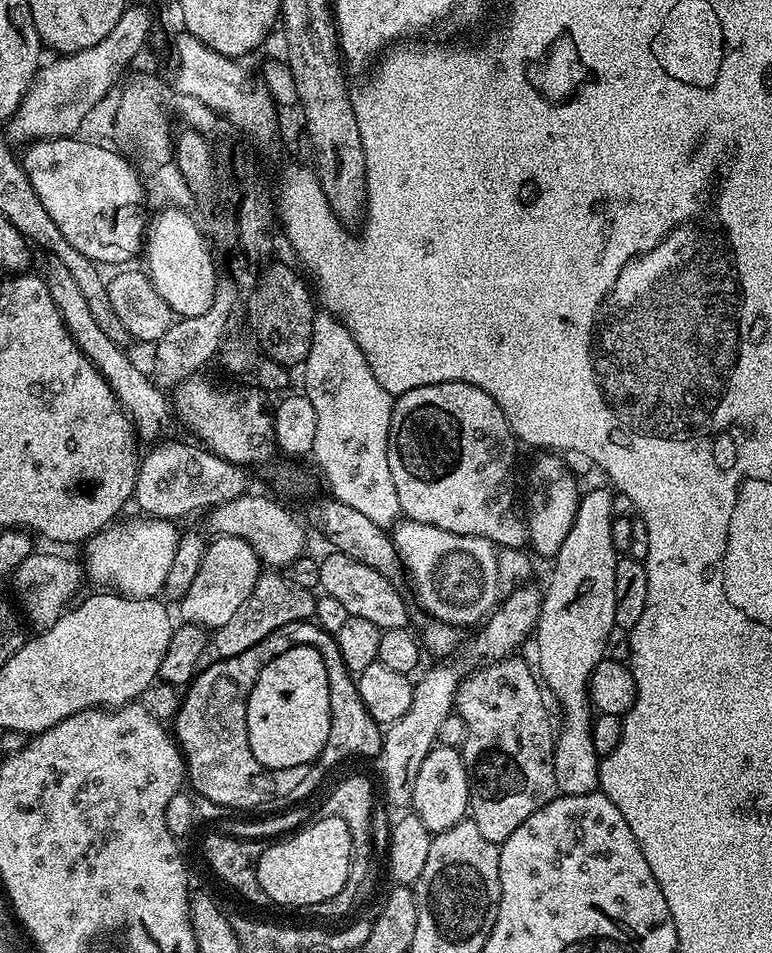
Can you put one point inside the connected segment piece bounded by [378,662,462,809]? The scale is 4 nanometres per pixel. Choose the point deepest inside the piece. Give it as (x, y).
(407, 743)

